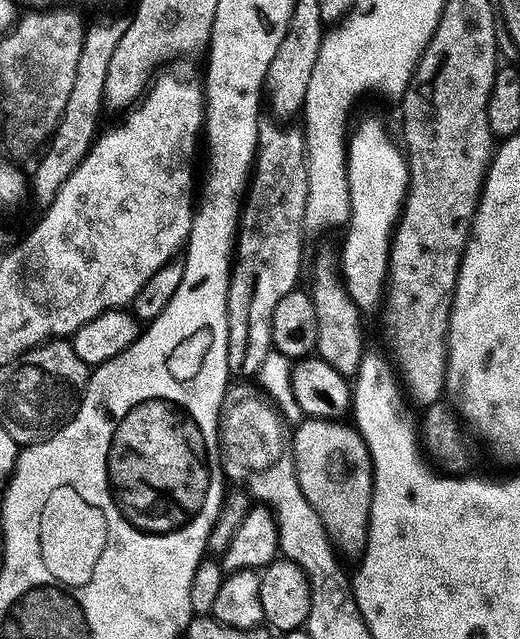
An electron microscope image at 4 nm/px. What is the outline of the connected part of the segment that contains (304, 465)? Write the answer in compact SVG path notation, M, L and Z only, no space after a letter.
M309 418L303 422L290 444L301 492L321 519L335 549L343 557L357 559L367 551L372 515L375 476L369 448L359 431L347 423Z

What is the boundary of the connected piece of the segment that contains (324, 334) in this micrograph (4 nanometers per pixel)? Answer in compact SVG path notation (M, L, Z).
M324 248L316 256L316 265L312 268L312 304L311 307L318 314L318 334L314 337L314 344L318 351L319 359L324 360L334 370L343 374L359 373L366 355L364 349L364 320L359 306L353 302L345 278L342 275L341 257Z

